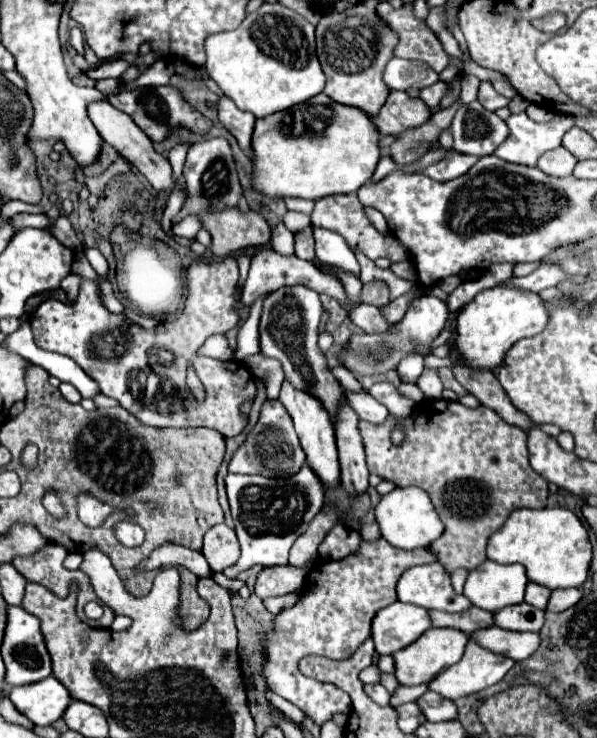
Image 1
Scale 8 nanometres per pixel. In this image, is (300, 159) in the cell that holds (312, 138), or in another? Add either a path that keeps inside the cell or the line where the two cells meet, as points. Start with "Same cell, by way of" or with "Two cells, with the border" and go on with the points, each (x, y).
Same cell, by way of (308, 152)

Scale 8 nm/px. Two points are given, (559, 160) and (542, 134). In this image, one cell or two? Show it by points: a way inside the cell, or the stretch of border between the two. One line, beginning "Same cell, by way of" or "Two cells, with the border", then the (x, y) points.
Two cells, with the border (537, 166), (538, 159), (540, 159), (540, 157), (544, 153), (550, 152), (551, 150), (557, 150), (557, 148), (561, 146)

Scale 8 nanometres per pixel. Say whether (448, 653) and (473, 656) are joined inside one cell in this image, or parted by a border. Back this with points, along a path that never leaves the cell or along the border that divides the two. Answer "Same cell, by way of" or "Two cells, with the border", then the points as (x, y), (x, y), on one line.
Two cells, with the border (429, 684), (443, 670), (450, 668), (460, 661), (464, 654), (464, 649), (471, 638)

